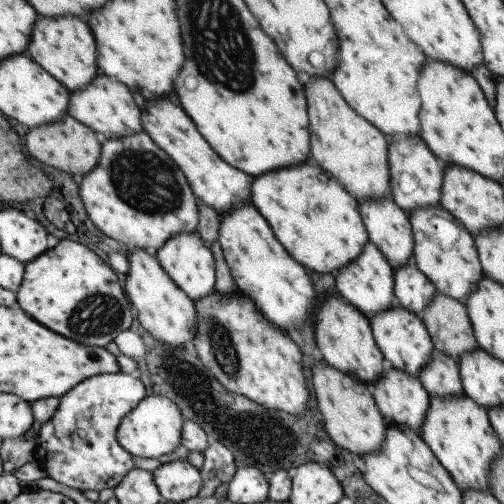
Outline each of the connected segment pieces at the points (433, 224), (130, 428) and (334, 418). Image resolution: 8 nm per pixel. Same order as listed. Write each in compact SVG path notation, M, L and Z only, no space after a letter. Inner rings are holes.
M441 206L420 208L414 214L410 212L408 216L414 236L412 260L416 266L431 280L438 293L466 302L470 291L476 288L483 276L474 237Z
M151 394L142 398L138 407L122 420L118 430L119 444L131 456L140 458L166 456L180 446L183 424L184 418L176 402Z
M318 362L312 368L312 372L316 402L322 416L324 416L324 424L330 436L330 442L336 442L337 446L348 450L348 453L352 452L352 454L356 455L356 459L359 459L362 455L377 451L384 442L388 424L377 407L371 388L361 381L356 380L353 376L337 371L336 368L326 362Z

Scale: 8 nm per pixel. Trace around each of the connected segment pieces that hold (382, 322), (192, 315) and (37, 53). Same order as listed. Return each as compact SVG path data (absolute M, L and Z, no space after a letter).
M396 303L388 310L374 315L369 319L369 323L374 340L380 352L382 352L387 365L418 377L421 368L429 363L435 348L422 318Z
M144 249L130 250L127 256L130 270L126 274L125 294L136 310L138 320L142 327L154 338L174 344L174 346L186 346L192 343L197 332L197 313L193 301L164 272L155 255L144 252Z
M38 15L37 22L33 26L33 34L30 37L29 45L26 47L26 54L46 72L54 76L70 92L89 85L99 72L97 42L92 32L90 32L86 20L80 17Z

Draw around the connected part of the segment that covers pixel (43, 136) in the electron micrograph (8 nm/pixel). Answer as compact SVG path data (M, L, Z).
M64 115L54 123L46 123L41 127L32 127L26 133L26 150L36 160L60 168L68 174L82 174L91 171L98 164L101 155L101 141L98 135L78 122L72 115Z

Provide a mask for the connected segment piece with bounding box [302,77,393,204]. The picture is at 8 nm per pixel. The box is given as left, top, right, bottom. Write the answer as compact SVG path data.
M330 77L303 78L309 118L311 150L316 164L349 192L359 204L364 200L392 198L388 138L359 116L342 98Z

